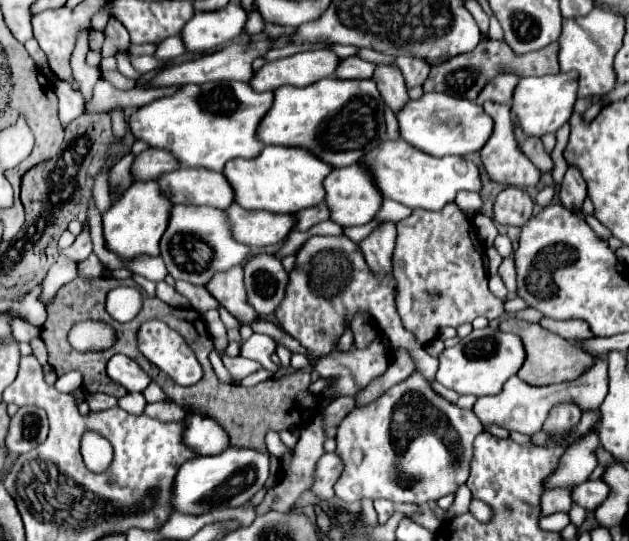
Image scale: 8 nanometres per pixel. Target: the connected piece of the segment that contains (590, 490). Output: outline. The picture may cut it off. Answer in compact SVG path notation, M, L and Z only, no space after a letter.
M596 479L596 481L584 481L580 487L576 487L572 491L572 499L576 503L580 503L584 509L594 511L600 507L600 503L604 503L610 495L610 487L604 479Z

